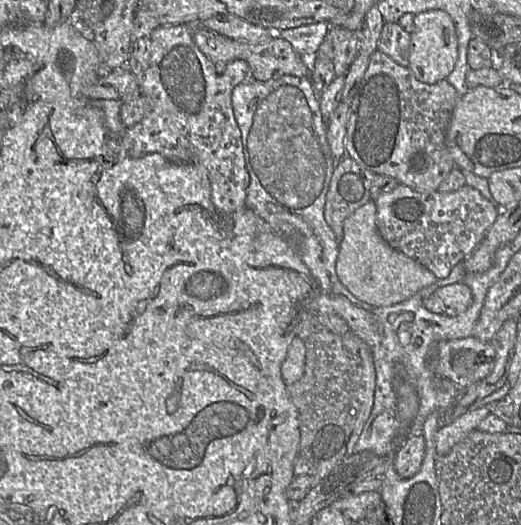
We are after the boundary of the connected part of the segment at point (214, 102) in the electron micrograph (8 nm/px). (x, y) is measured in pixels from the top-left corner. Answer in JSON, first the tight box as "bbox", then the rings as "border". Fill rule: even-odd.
{"bbox":[122,24,251,213],"border":[[[195,24],[160,25],[150,34],[139,39],[132,45],[126,68],[135,76],[141,96],[145,96],[150,100],[151,111],[141,121],[127,128],[122,134],[122,141],[128,155],[133,158],[140,158],[150,153],[158,153],[174,163],[187,163],[202,166],[206,170],[208,176],[210,196],[214,207],[222,213],[233,213],[246,206],[246,195],[250,183],[250,176],[246,167],[241,131],[237,125],[232,108],[232,92],[237,85],[251,78],[250,68],[243,60],[233,60],[226,65],[223,73],[218,73],[215,64],[194,44],[193,33],[196,28],[197,26]]]}

